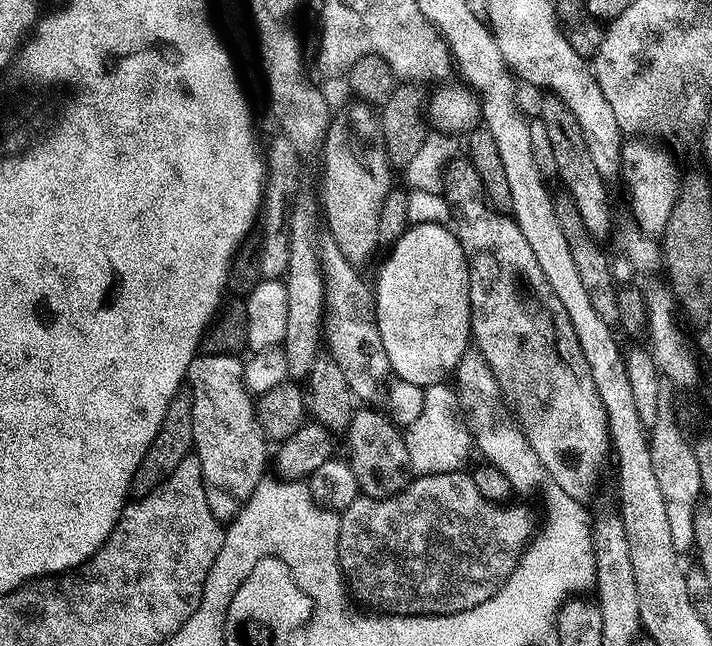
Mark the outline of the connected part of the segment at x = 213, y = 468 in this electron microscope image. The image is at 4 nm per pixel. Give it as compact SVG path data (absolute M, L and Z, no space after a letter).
M197 354L188 367L186 388L192 397L192 452L202 466L206 502L210 502L210 510L221 522L228 522L265 479L264 467L270 464L270 440L256 417L253 393L244 386L244 360L239 355Z

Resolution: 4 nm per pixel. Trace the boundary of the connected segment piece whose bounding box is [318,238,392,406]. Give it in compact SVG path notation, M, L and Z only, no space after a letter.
M324 238L318 244L320 269L324 271L324 329L330 355L338 362L350 390L364 406L380 406L385 403L390 387L392 367L386 358L386 346L382 346L382 334L376 325L374 292L360 277L361 269L351 264L338 250L338 242Z

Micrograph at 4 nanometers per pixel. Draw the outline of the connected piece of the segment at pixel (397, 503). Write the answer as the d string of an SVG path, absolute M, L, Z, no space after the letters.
M464 470L446 474L430 474L429 476L417 475L407 488L390 498L379 500L363 494L357 495L356 500L350 502L350 506L339 513L340 533L338 534L336 553L340 559L340 568L344 572L345 581L357 597L360 595L369 604L369 606L367 605L369 609L379 610L389 616L449 616L455 612L470 610L474 606L486 602L486 598L493 596L507 582L514 566L518 566L524 549L533 539L531 510L524 504L512 503L482 498L482 494L478 494L478 486L474 486L471 475Z

